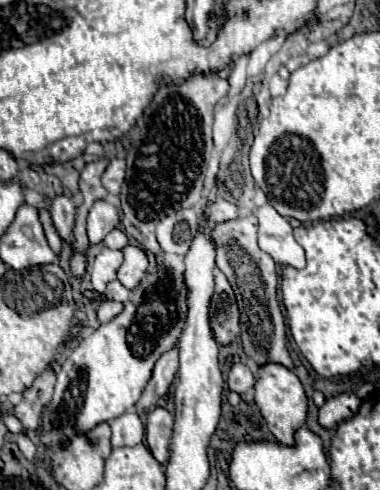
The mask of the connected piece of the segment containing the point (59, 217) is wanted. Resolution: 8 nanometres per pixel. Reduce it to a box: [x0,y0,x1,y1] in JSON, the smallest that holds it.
[50,195,76,239]

